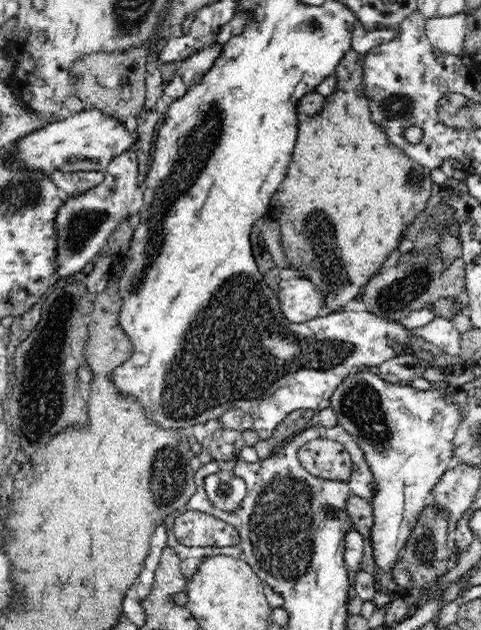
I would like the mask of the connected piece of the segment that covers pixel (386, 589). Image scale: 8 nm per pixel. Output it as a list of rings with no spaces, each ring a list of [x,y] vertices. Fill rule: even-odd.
[[[364,370],[349,375],[332,393],[330,407],[338,423],[357,442],[374,483],[374,496],[370,498],[373,510],[370,541],[376,565],[372,598],[375,608],[386,608],[398,598],[400,586],[395,582],[394,569],[399,566],[407,540],[418,525],[420,511],[454,456],[452,442],[462,416],[460,408],[445,396],[453,390],[450,384],[430,390],[389,384],[375,370]]]

